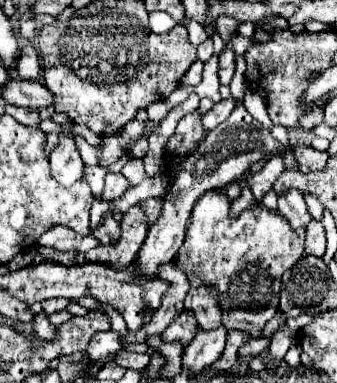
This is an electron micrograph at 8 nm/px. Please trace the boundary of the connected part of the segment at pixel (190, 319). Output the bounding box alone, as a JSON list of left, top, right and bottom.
[163,308,197,346]

